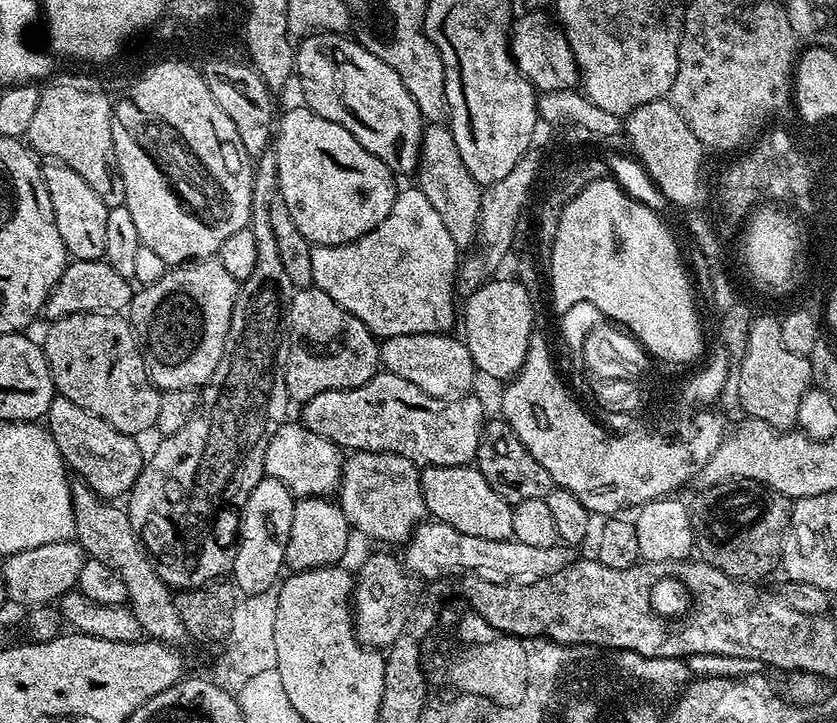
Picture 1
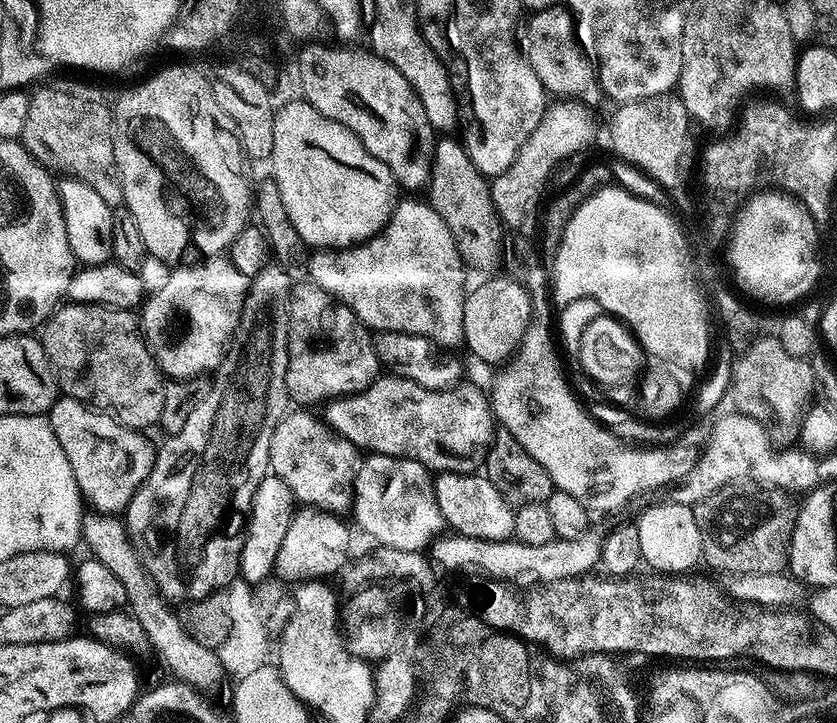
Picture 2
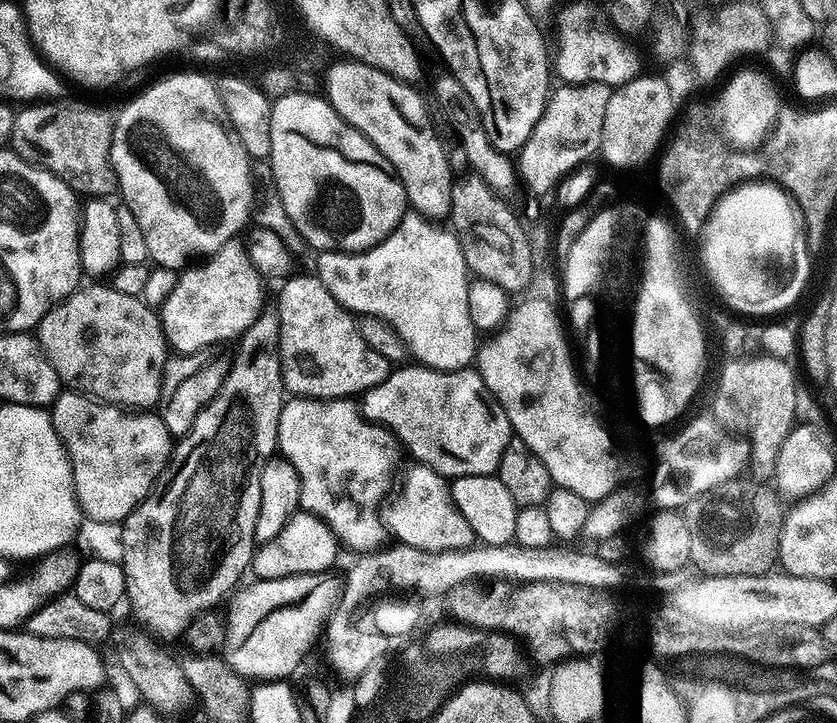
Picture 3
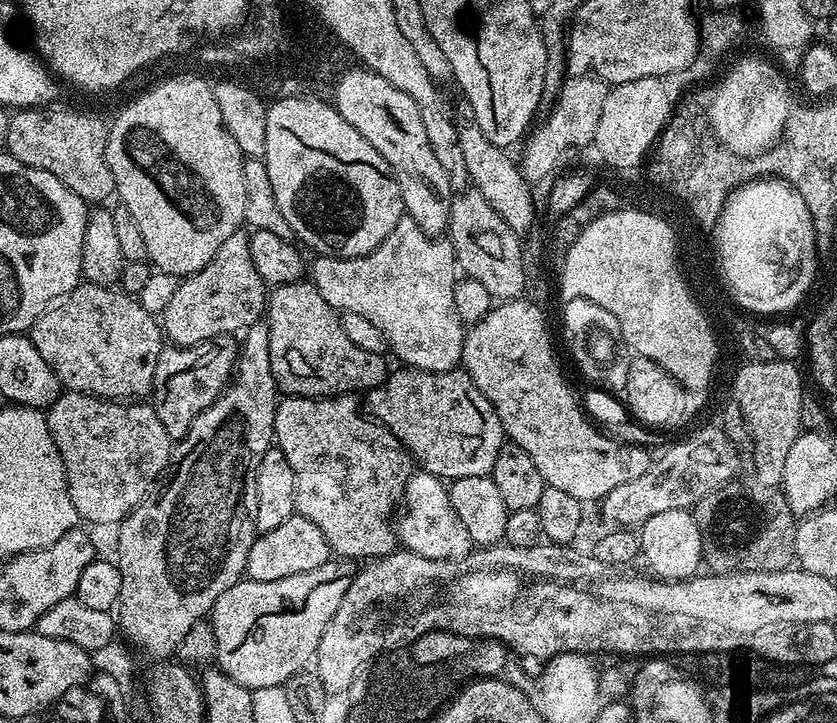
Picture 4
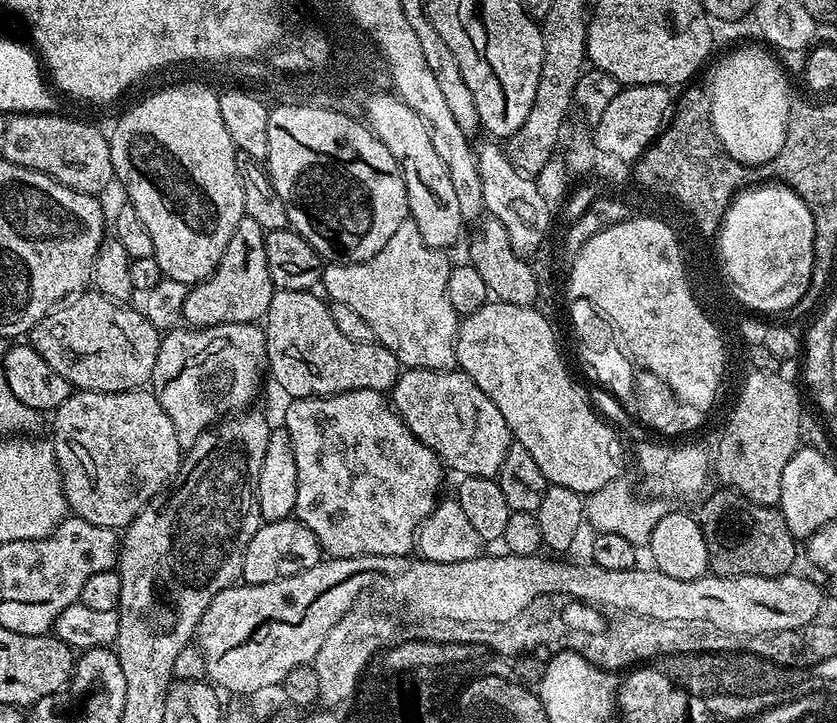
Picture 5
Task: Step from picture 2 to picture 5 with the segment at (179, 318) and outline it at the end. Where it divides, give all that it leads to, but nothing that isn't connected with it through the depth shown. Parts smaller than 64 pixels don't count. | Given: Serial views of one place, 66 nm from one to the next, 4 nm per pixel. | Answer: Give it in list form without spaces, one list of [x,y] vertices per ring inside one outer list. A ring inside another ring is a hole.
[[[244,215],[240,227],[234,230],[230,242],[215,270],[200,284],[189,287],[184,299],[182,320],[185,325],[194,328],[209,328],[219,324],[255,324],[268,315],[272,301],[272,279],[270,266],[266,266],[266,248],[262,238],[256,240],[256,252],[239,252],[237,242],[244,236],[246,228],[256,228],[254,218]]]

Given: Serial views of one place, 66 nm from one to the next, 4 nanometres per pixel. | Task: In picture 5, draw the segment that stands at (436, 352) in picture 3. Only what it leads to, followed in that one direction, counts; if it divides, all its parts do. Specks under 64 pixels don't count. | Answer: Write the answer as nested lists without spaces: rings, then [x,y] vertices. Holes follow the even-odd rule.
[[[412,219],[402,222],[398,230],[394,230],[394,238],[374,254],[374,258],[363,260],[357,264],[328,262],[324,265],[322,281],[323,295],[329,301],[350,306],[354,314],[358,314],[370,325],[373,337],[385,348],[396,355],[396,360],[404,368],[425,368],[447,372],[457,367],[456,362],[456,329],[458,327],[457,312],[447,297],[447,280],[453,269],[443,251],[426,246],[422,242],[422,234],[418,234],[418,226]]]

